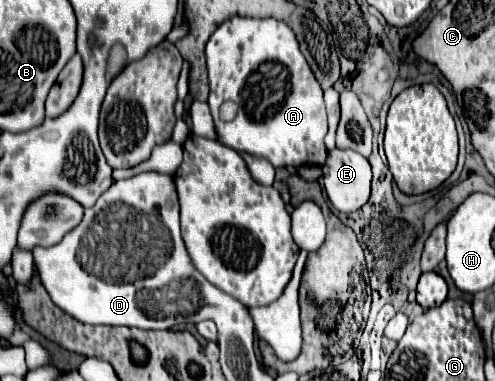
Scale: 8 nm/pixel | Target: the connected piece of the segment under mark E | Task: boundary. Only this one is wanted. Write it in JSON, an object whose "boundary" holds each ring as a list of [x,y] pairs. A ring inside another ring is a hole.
{"boundary":[[[334,148],[324,164],[324,190],[332,206],[340,212],[360,210],[370,196],[370,164],[352,150]]]}

